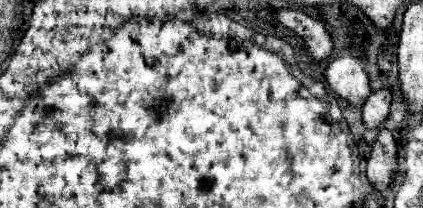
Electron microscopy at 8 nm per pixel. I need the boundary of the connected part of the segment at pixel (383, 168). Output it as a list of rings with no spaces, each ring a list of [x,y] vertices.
[[[380,128],[380,132],[372,144],[372,154],[368,158],[366,176],[378,190],[386,190],[386,186],[390,184],[396,170],[398,170],[396,142],[388,128]]]

